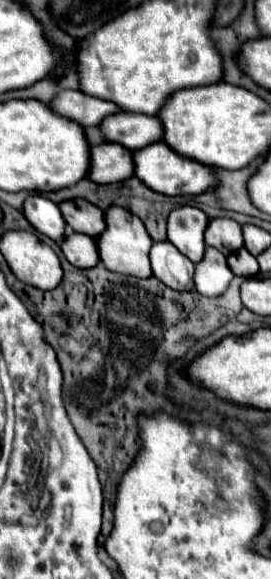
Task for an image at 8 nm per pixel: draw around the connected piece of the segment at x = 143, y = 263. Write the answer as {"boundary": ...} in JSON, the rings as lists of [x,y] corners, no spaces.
{"boundary":[[[109,206],[109,210],[105,212],[105,224],[107,224],[105,232],[95,240],[103,266],[111,272],[125,274],[125,276],[135,276],[135,278],[151,276],[149,248],[151,248],[153,240],[147,234],[143,222],[133,212],[121,208],[121,206]]]}

